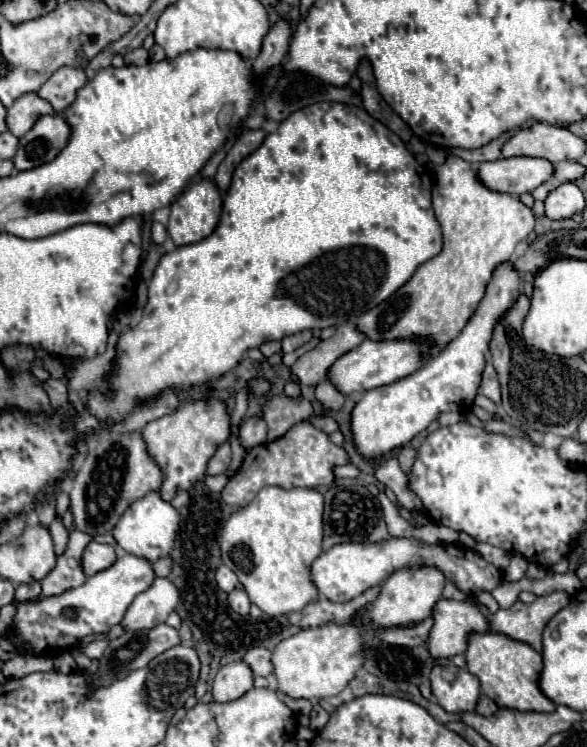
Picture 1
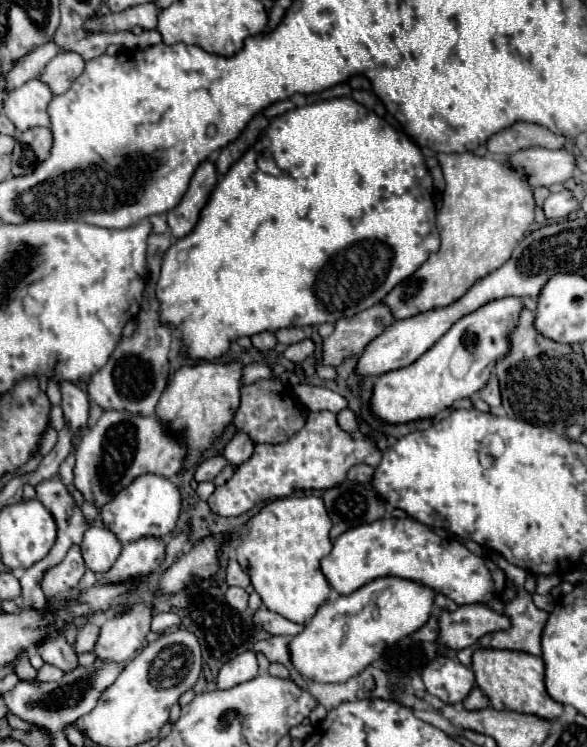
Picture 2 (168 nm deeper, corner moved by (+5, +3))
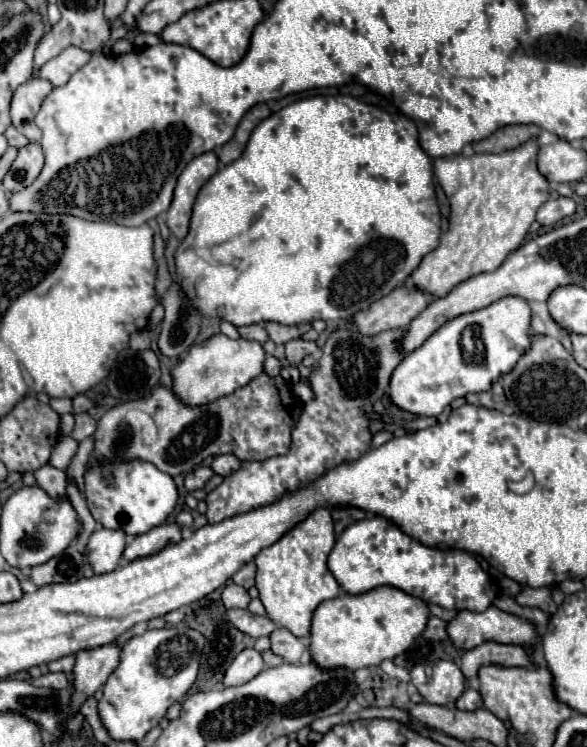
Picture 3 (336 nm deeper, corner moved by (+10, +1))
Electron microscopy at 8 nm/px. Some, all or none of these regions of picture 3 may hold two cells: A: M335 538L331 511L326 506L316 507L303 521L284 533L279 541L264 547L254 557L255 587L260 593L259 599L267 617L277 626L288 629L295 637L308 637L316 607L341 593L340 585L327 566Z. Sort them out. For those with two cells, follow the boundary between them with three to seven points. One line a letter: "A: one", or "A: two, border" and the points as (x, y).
A: one

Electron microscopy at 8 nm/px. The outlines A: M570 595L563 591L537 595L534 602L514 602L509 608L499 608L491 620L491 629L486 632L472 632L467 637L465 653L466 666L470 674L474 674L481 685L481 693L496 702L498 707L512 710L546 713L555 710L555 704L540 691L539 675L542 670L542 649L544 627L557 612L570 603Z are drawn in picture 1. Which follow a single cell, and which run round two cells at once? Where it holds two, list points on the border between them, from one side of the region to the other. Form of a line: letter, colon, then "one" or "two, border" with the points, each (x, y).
A: two, border (491, 629), (529, 643), (540, 653)

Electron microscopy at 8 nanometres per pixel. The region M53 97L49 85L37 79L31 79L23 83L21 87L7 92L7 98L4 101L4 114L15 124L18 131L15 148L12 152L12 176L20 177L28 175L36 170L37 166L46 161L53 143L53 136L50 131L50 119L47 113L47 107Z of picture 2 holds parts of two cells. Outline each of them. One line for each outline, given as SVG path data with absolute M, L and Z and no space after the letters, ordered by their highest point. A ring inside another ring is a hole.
M37 79L7 92L4 114L15 124L18 133L37 127L50 128L47 107L53 97L49 85Z
M33 128L20 132L12 152L12 176L28 175L46 161L53 143L50 128Z

